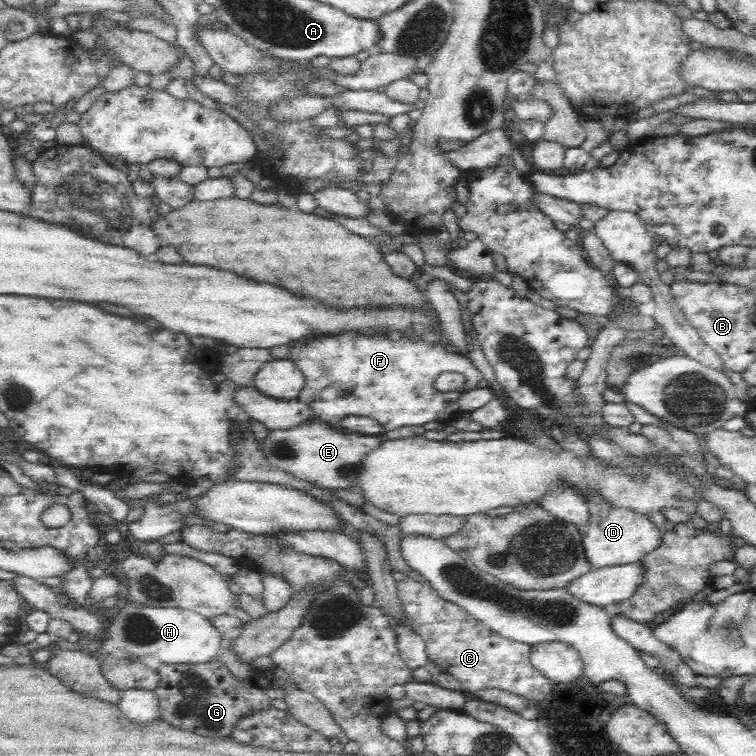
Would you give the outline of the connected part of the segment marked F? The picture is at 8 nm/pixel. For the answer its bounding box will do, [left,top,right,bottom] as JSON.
[284,332,481,432]

